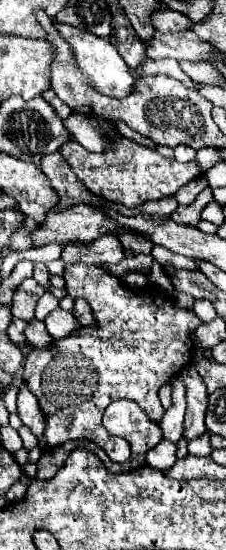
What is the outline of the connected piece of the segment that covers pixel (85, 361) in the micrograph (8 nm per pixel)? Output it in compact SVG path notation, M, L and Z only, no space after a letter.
M66 265L64 269L64 281L66 291L76 299L86 299L92 311L94 311L94 325L92 327L80 327L72 331L64 339L54 339L50 347L30 347L24 361L24 373L22 379L26 387L36 395L40 401L40 409L46 415L46 443L50 447L62 445L64 441L74 439L88 439L94 441L98 447L102 447L108 457L114 463L124 463L130 459L130 445L126 439L110 435L102 425L102 413L108 407L108 403L116 399L132 399L146 412L148 417L159 422L164 415L164 407L158 399L158 389L172 381L176 375L180 375L190 363L192 363L192 333L202 325L202 319L196 317L190 309L176 307L174 299L170 295L164 295L160 287L154 283L148 283L138 289L130 289L124 285L116 275L108 273L106 269L98 265Z

